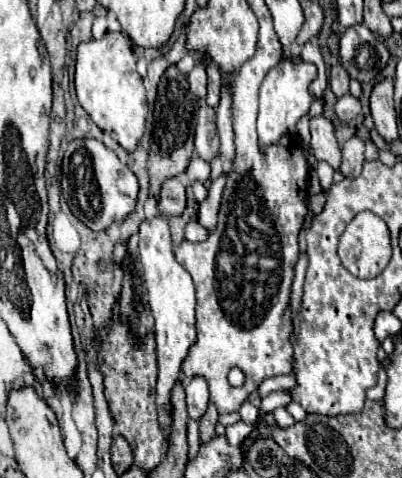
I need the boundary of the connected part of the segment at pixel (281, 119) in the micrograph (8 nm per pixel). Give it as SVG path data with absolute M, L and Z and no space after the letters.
M282 59L276 67L272 67L262 81L260 87L260 113L258 113L258 137L262 145L270 145L278 141L284 133L294 133L296 123L300 117L304 117L310 109L310 103L314 99L310 91L310 83L316 79L316 65L308 61L294 61L294 59Z

